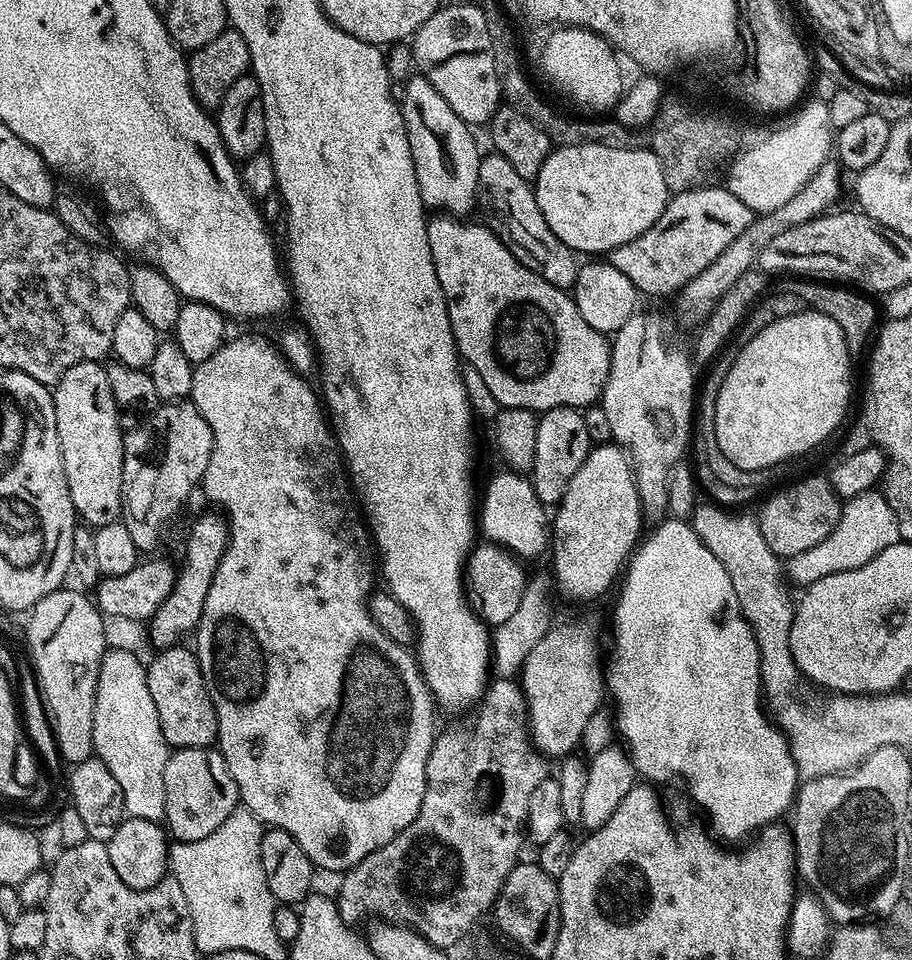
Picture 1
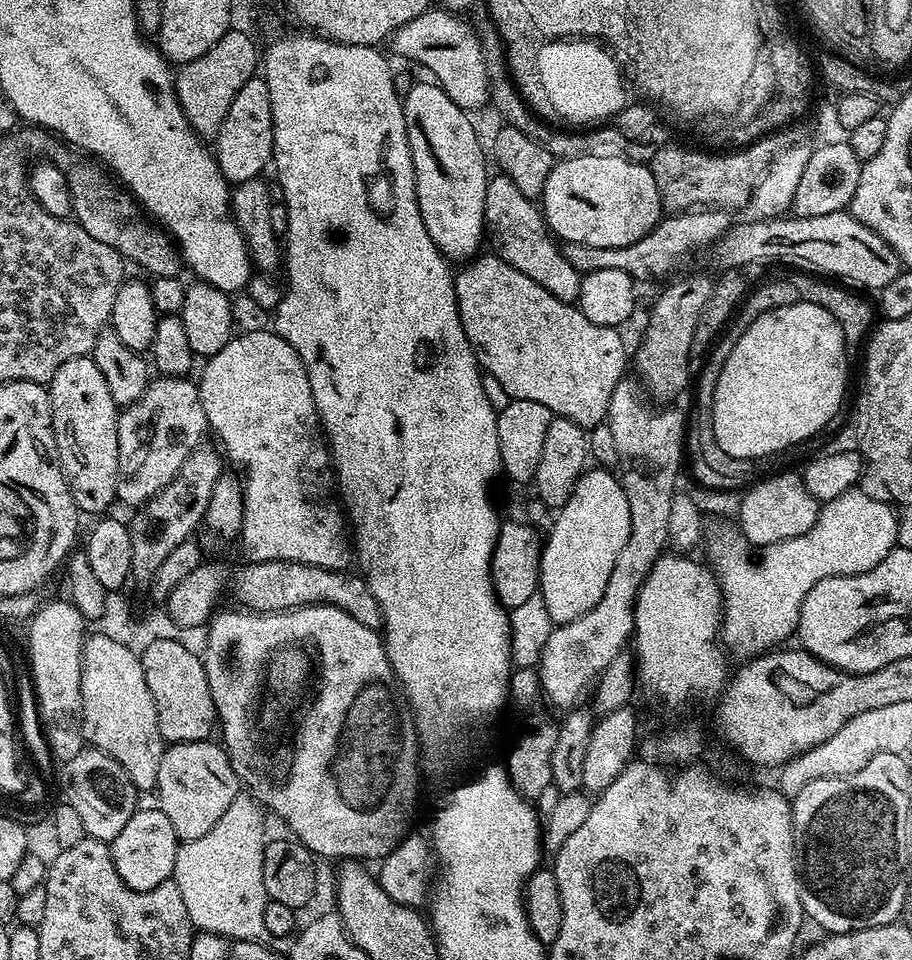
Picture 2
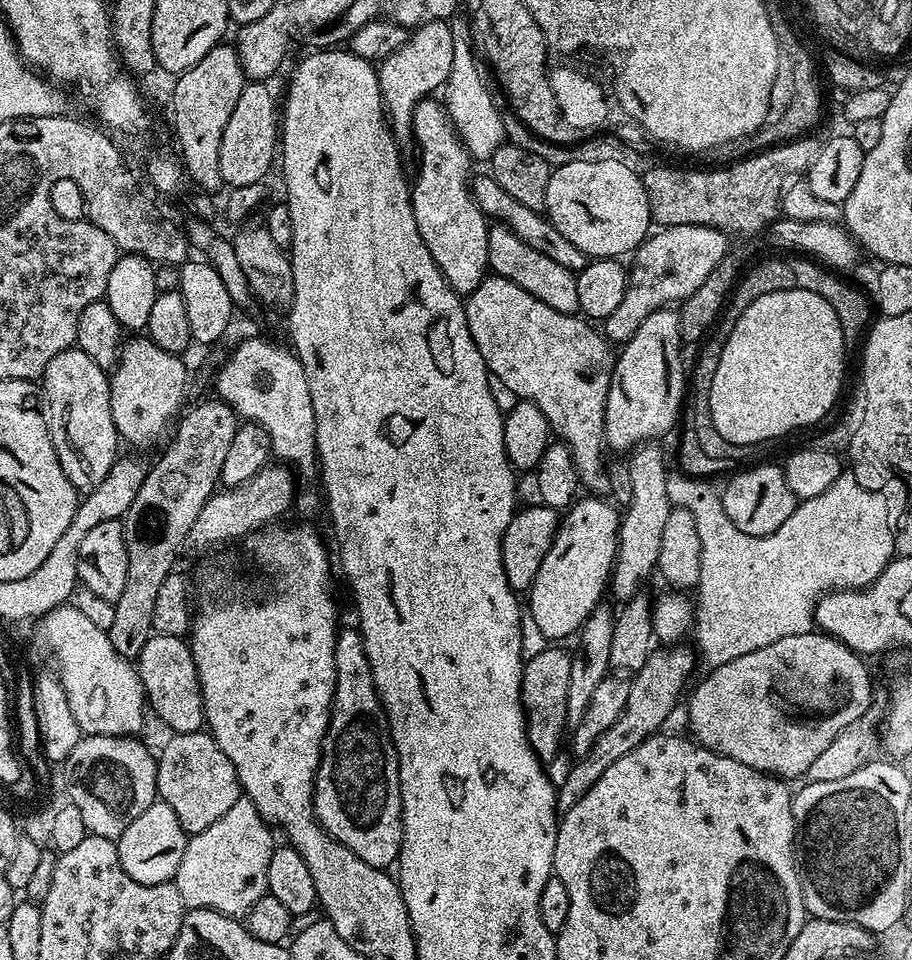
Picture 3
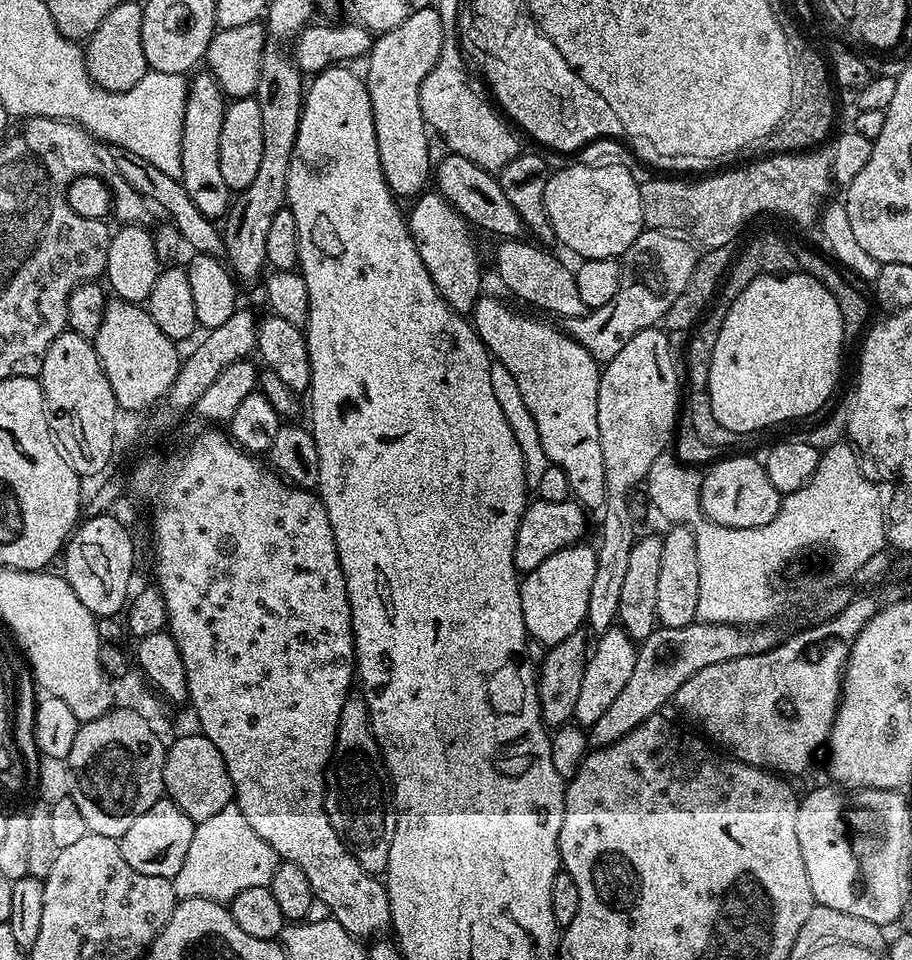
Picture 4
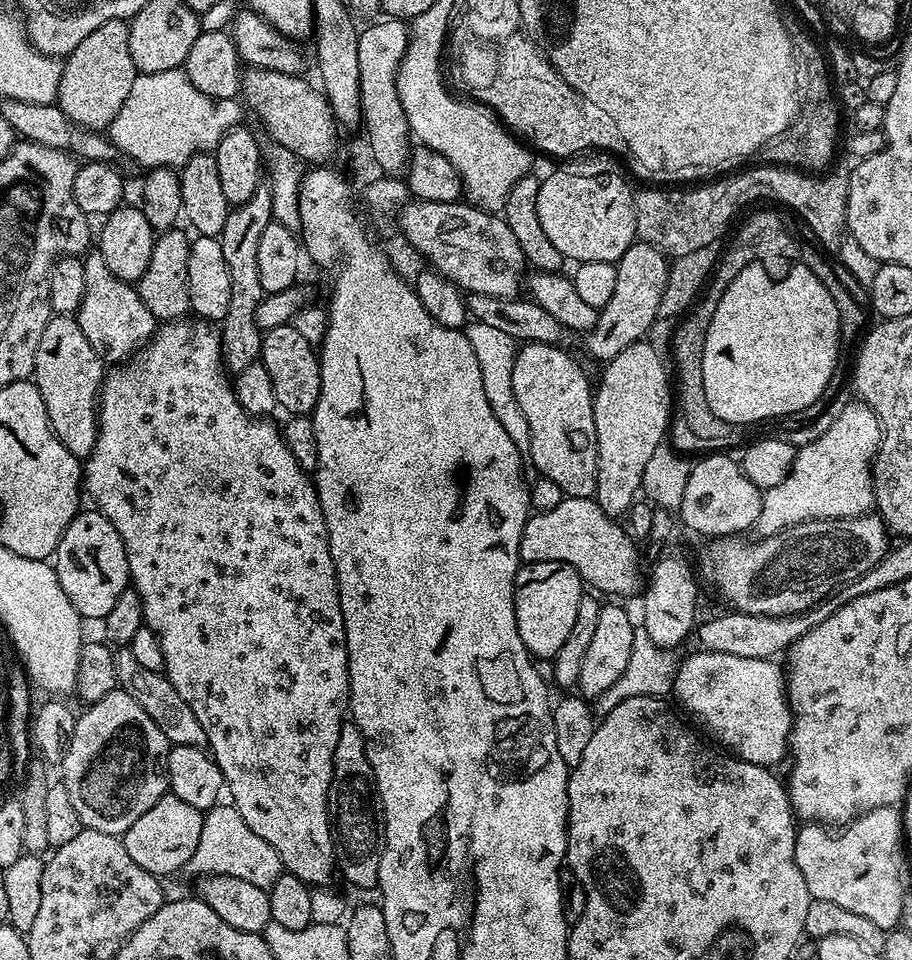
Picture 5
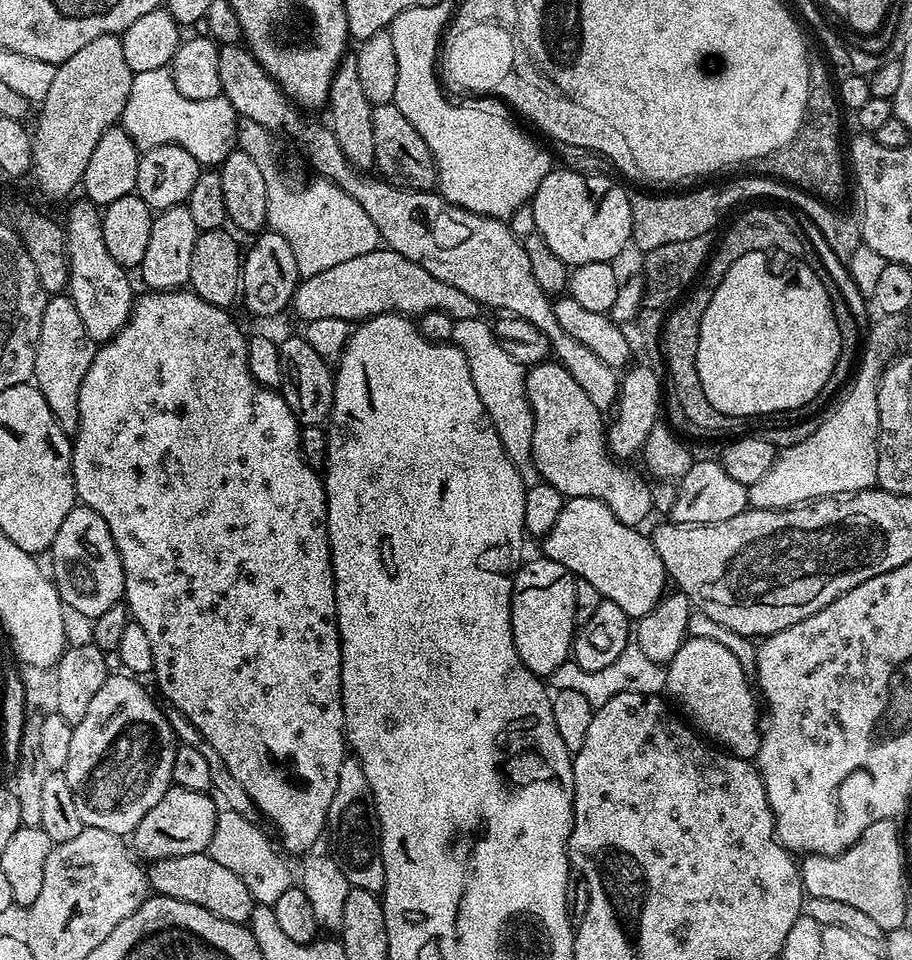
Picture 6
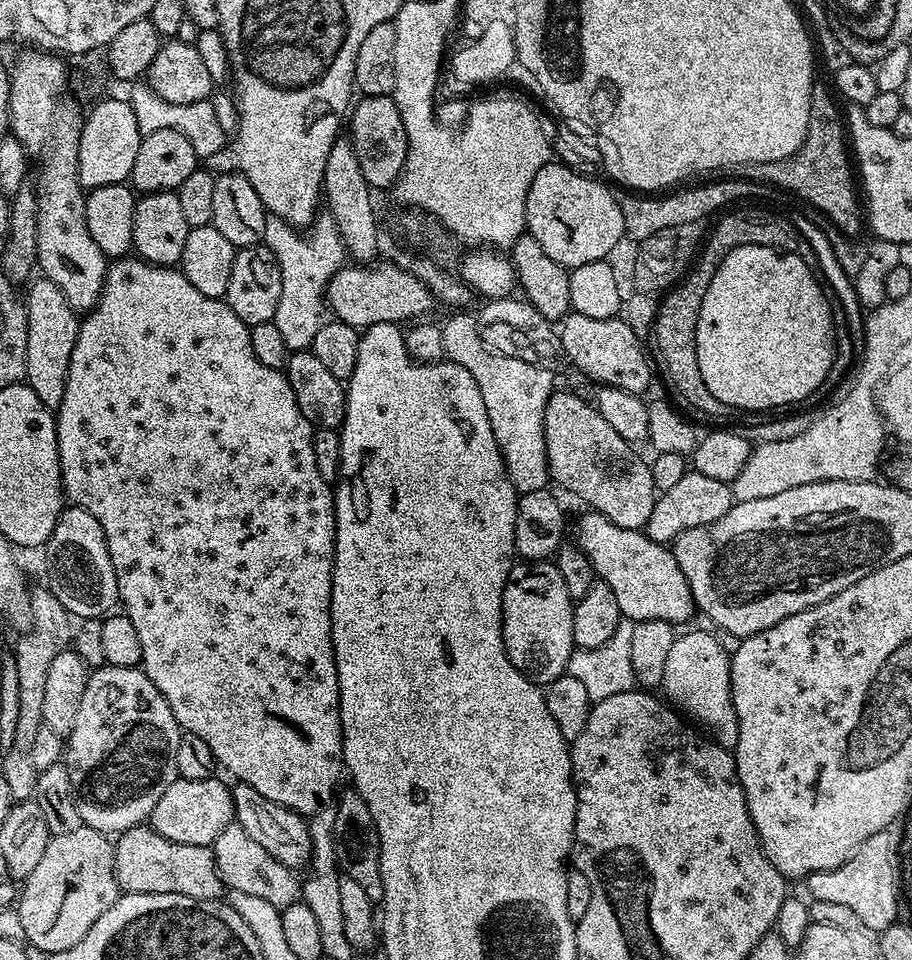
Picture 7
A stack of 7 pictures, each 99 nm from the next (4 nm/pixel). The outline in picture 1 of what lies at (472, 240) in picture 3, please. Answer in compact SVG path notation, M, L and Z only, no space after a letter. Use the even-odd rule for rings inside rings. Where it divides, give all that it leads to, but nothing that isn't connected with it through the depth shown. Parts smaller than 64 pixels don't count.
M413 74L408 84L403 85L403 90L404 125L425 209L439 210L457 218L467 217L468 211L478 204L478 166L482 159L482 151L472 137L473 129L450 110L446 98L430 86L425 76Z

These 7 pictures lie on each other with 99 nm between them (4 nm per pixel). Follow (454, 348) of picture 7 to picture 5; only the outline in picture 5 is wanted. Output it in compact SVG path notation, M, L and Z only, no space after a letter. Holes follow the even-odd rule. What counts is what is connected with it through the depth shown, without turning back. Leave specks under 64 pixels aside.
M486 322L469 323L463 331L470 346L474 346L474 355L478 357L478 367L482 369L482 386L486 389L490 410L494 410L494 418L502 422L506 434L514 441L514 446L518 446L520 457L531 457L530 422L526 422L526 414L522 414L522 406L518 406L518 398L514 398L514 362L518 341L494 326L486 326Z

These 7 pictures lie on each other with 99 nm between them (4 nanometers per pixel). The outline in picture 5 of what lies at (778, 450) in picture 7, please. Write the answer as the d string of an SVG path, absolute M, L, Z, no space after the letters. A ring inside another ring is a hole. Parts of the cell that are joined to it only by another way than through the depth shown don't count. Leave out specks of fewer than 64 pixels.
M855 402L856 404L843 405L838 418L830 425L830 430L814 442L804 444L797 451L792 469L786 474L778 486L767 489L763 493L764 501L760 511L759 527L772 530L775 524L791 526L803 524L813 518L847 518L849 516L862 516L871 513L874 508L872 495L872 462L876 459L876 452L880 449L880 420L874 414L869 404Z

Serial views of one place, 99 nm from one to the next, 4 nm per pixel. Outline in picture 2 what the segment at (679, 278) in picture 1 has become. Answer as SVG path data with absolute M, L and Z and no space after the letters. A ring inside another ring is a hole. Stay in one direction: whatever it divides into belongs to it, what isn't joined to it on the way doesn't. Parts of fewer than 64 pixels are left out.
M701 206L695 210L668 214L655 228L650 229L638 242L630 246L586 246L585 244L563 245L562 251L566 262L574 266L581 274L594 270L622 270L630 274L637 282L660 280L663 276L671 277L676 267L691 254L695 248L715 245L716 241L730 227L729 213L723 208Z

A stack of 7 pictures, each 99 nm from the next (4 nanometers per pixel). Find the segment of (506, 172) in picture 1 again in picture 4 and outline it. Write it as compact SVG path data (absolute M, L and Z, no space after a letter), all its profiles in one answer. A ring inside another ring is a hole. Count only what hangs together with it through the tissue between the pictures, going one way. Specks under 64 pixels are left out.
M504 238L497 244L500 245L496 248L496 272L501 282L518 299L549 312L544 313L549 317L556 316L552 318L584 315L586 309L578 294L576 274L571 267L567 268L558 257L551 256L548 250L524 238Z

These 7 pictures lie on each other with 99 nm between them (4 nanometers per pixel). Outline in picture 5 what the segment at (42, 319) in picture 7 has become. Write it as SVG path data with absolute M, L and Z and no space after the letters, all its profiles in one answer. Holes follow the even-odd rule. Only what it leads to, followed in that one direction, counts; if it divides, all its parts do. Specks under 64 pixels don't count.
M53 314L42 332L42 342L36 351L34 383L42 402L46 402L46 414L54 434L78 458L87 458L94 450L98 431L98 397L106 375L105 361L86 342L82 326L72 314Z

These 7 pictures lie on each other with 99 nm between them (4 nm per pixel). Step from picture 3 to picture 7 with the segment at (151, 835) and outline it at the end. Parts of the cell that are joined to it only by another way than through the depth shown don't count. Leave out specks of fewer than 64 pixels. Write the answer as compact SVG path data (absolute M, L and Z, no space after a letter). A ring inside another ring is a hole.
M177 778L170 786L166 786L166 794L158 798L150 817L150 827L162 838L170 838L170 842L186 842L190 846L211 846L216 843L218 834L226 830L226 826L233 823L235 814L232 801L232 789L224 785L220 778L210 780L182 780Z

